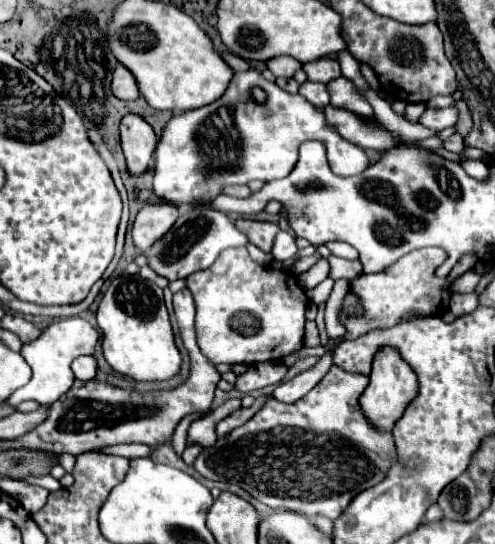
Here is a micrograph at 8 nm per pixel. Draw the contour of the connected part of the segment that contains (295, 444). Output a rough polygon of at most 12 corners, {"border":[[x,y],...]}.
{"border":[[334,364],[194,468],[334,520],[398,462]]}

